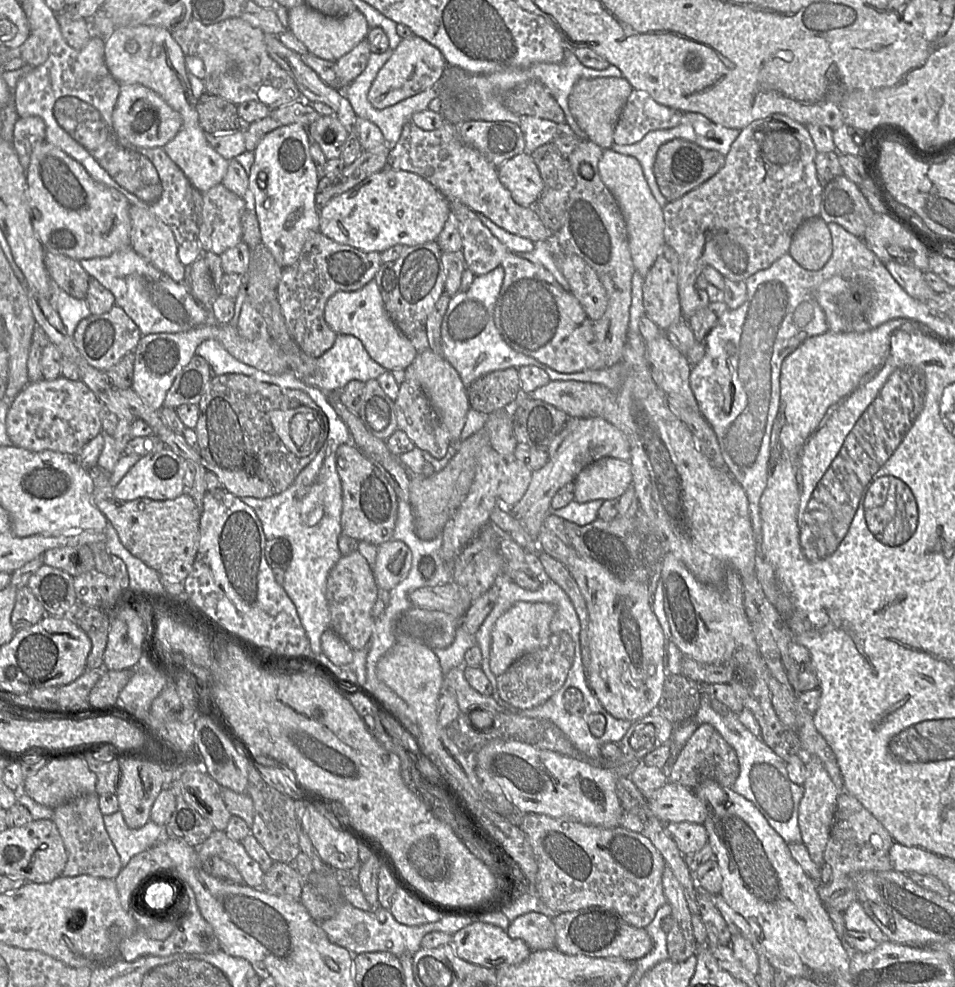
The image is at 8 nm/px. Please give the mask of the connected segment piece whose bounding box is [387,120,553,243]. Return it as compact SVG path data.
M449 121L435 130L427 131L412 122L403 126L400 138L391 147L387 167L413 172L438 189L449 201L459 201L476 214L483 214L507 232L532 242L553 238L543 225L534 207L518 205L511 193L500 182L497 167L479 151L465 144L459 136L458 126Z

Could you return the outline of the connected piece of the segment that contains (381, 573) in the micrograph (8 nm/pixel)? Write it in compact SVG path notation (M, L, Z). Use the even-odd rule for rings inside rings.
M391 539L378 547L373 573L379 589L391 591L408 575L412 553L401 541Z

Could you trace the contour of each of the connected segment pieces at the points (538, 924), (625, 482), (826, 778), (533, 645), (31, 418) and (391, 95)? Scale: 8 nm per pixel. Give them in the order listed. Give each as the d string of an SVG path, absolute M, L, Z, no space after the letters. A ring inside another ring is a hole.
M529 912L514 919L506 933L511 939L523 940L531 950L555 948L556 931L553 921L537 912Z
M602 458L586 466L573 481L574 501L618 499L631 485L629 461Z
M819 757L806 758L806 773L807 778L803 784L804 794L799 805L798 824L802 844L807 848L813 862L822 867L825 864L824 851L829 840L839 794Z
M517 602L500 616L491 633L489 666L498 677L523 655L544 645L550 639L550 622L555 614L555 607L542 602Z
M63 376L54 380L42 378L30 382L11 402L6 420L7 433L17 447L34 452L51 450L72 456L75 460L75 455L102 431L100 408L101 402L81 380L72 381Z
M418 36L402 39L391 57L379 70L367 98L376 109L384 109L433 87L440 80L447 63L442 53Z

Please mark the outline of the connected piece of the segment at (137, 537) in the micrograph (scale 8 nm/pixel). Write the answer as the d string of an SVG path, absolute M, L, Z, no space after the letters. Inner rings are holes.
M109 476L108 484L94 486L93 502L115 528L121 543L132 555L160 575L185 580L198 552L200 523L200 511L187 492L173 500L137 498L122 501L114 496Z

